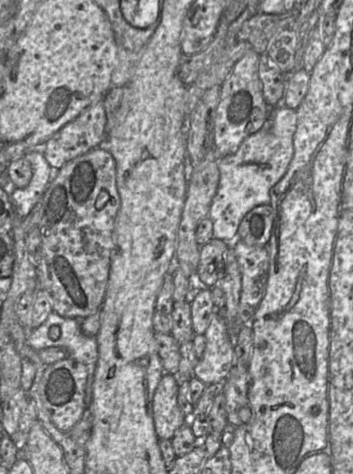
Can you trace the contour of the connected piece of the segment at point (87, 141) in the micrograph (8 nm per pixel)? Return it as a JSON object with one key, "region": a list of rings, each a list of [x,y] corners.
{"region":[[[103,101],[88,106],[44,143],[44,157],[54,170],[93,148],[105,145],[106,113]]]}

